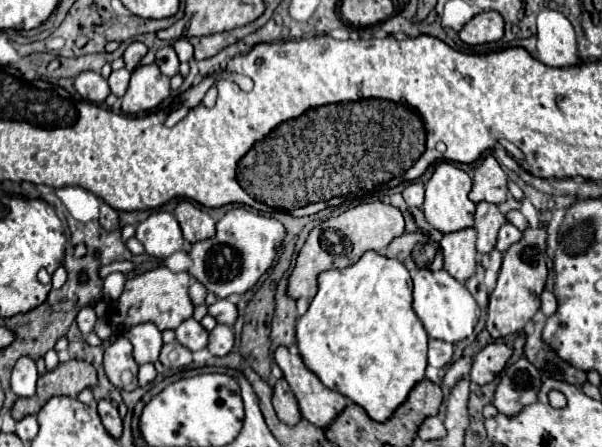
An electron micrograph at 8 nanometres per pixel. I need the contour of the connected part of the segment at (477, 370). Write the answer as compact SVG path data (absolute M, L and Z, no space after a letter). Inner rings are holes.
M505 343L487 345L483 351L479 351L475 355L469 379L473 383L479 383L479 385L491 383L503 371L509 357L511 357L511 349Z

